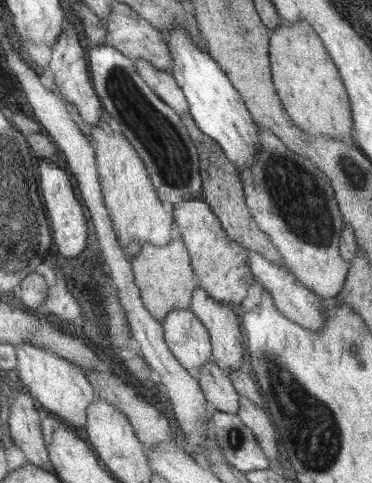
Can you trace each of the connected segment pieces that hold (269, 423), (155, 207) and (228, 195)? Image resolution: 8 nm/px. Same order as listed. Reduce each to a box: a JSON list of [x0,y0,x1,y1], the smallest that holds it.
[[237,396,277,462],[91,126,175,260],[181,112,285,266]]

